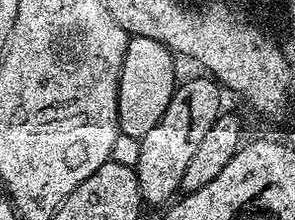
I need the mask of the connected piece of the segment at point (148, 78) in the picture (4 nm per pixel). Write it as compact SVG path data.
M129 37L128 51L120 69L120 129L126 136L142 139L150 128L158 124L172 91L178 85L176 70L172 67L174 55L158 40Z

